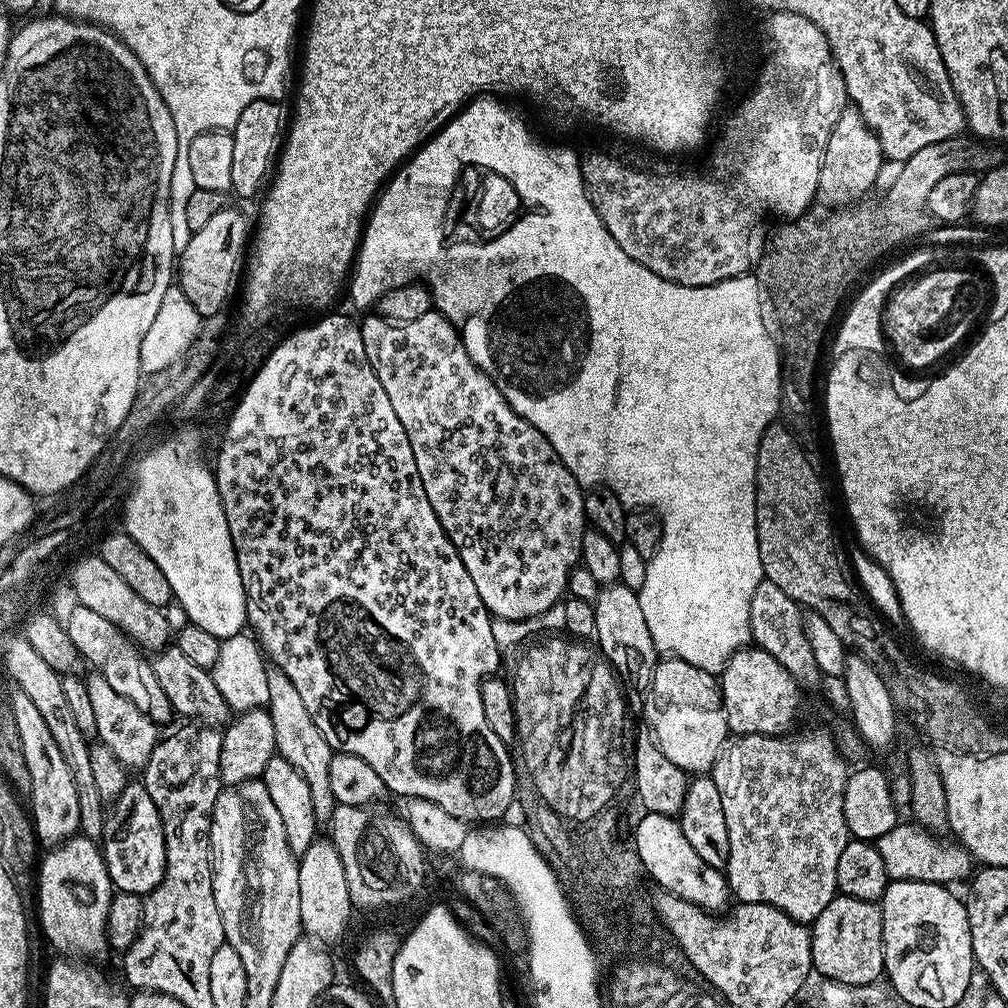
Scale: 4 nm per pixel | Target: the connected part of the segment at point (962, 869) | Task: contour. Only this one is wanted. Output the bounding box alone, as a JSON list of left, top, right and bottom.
[874,822,974,886]

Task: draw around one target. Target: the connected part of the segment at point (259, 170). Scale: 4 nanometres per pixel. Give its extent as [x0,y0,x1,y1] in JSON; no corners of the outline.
[230,100,290,200]

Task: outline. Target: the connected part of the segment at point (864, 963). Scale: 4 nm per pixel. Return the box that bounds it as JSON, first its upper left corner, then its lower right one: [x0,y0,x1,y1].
[810,894,885,987]

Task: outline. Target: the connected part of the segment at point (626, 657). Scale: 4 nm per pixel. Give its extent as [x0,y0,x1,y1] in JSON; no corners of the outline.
[596,582,658,709]

